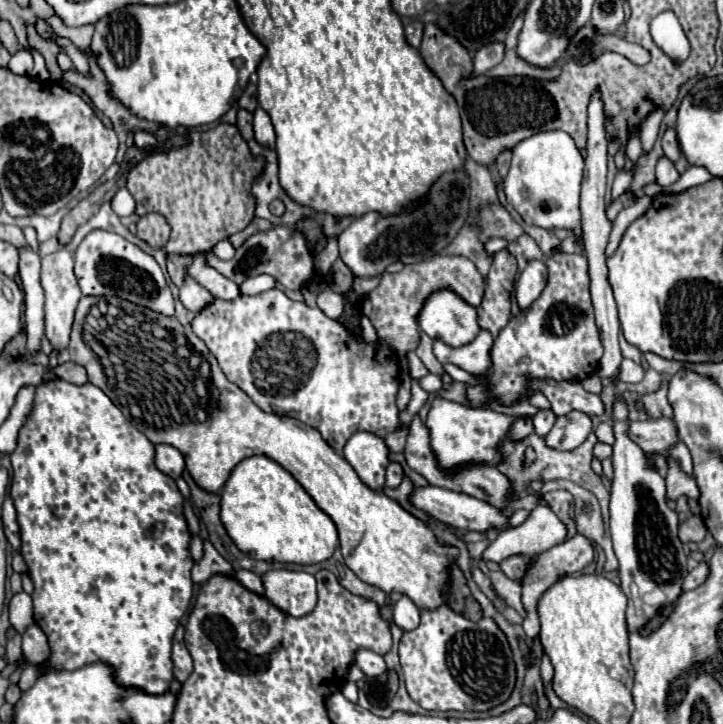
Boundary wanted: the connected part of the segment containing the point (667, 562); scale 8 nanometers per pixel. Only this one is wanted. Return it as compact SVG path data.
M622 396L614 398L612 428L614 428L614 478L610 496L610 532L614 552L620 562L622 590L628 596L626 622L630 630L642 628L662 606L672 604L682 590L682 580L688 574L686 554L678 538L678 514L666 504L666 484L658 470L648 462L646 452L628 438L628 404Z

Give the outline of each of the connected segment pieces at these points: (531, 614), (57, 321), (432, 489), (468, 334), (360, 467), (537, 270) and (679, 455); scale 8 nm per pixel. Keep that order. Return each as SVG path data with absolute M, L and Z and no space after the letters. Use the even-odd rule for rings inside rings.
M576 534L574 538L570 538L570 540L566 540L566 542L558 544L558 546L554 546L554 548L550 548L550 550L546 550L546 552L542 552L542 554L536 554L536 556L532 558L532 564L530 564L530 568L528 568L528 572L526 572L524 580L522 580L522 602L524 602L524 608L526 608L526 612L528 612L528 616L526 616L526 620L524 620L522 626L524 626L524 632L526 632L530 638L538 636L538 632L540 632L538 614L536 614L536 606L538 606L540 596L542 596L562 574L570 574L570 572L582 570L584 566L588 566L588 564L592 562L592 558L594 558L592 544L590 544L590 540L588 540L586 536L582 536L582 534Z
M58 250L42 258L42 288L46 292L46 338L54 350L64 350L68 346L76 302L82 296L72 274L72 254L68 250Z
M420 486L420 488L414 488L412 494L410 494L410 504L424 510L426 514L430 514L432 518L448 524L448 526L454 526L454 528L460 528L460 530L476 530L476 532L486 532L490 528L496 528L496 530L506 530L508 528L508 518L502 516L502 512L498 508L494 508L492 504L488 502L480 502L478 498L472 498L468 494L460 494L460 492L454 492L454 490L444 490L440 486Z
M448 288L432 292L416 320L422 332L448 346L468 344L480 332L476 308Z
M356 432L346 442L342 456L368 488L382 490L388 466L388 448L382 438L368 432Z
M530 260L524 272L520 274L514 290L520 310L526 310L540 296L540 290L544 290L544 278L548 278L548 270L544 270L544 262Z
M684 442L676 444L676 446L670 450L670 456L672 456L674 460L678 460L678 462L680 462L682 470L684 470L686 474L690 474L690 476L692 476L692 456L690 456L688 448L684 446Z

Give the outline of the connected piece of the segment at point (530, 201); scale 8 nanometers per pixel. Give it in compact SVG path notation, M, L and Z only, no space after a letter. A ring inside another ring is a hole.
M550 130L534 134L514 146L510 170L504 178L504 194L508 204L514 206L514 210L522 216L522 220L530 226L540 226L544 230L572 230L580 232L580 182L582 182L582 170L584 170L584 158L580 150L576 148L574 140L562 132L562 130Z

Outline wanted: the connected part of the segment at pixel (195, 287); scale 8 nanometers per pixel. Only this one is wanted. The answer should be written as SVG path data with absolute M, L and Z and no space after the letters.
M186 276L186 282L180 288L180 302L192 312L200 312L204 306L212 302L212 294L206 292L204 286L200 286L198 282L192 282L192 278Z

